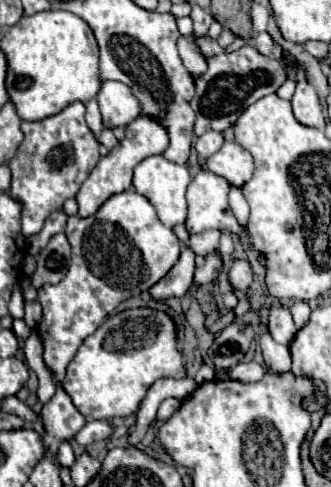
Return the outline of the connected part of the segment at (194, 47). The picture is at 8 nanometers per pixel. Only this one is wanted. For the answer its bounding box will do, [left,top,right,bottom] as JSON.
[178,35,206,75]

